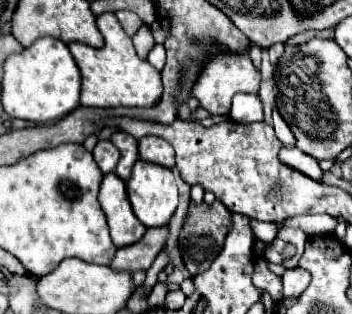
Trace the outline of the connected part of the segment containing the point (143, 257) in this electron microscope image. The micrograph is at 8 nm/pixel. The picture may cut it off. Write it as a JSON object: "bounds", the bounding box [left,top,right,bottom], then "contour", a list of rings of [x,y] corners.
{"bounds":[110,226,168,272],"contour":[[[168,226],[150,228],[146,230],[146,234],[138,244],[132,244],[130,248],[120,248],[110,266],[122,268],[126,272],[148,270],[158,252],[164,248],[166,240],[168,240]]]}

